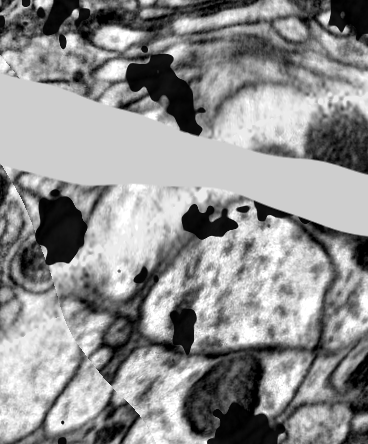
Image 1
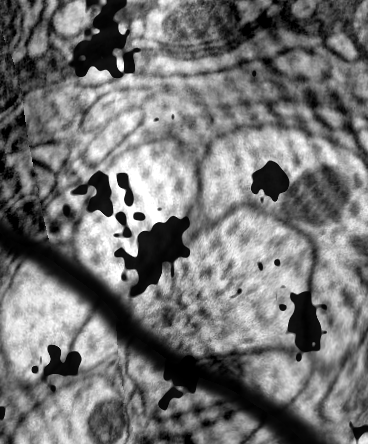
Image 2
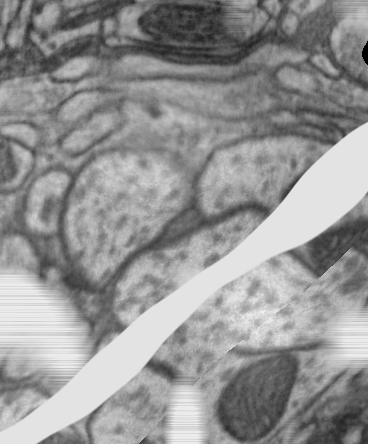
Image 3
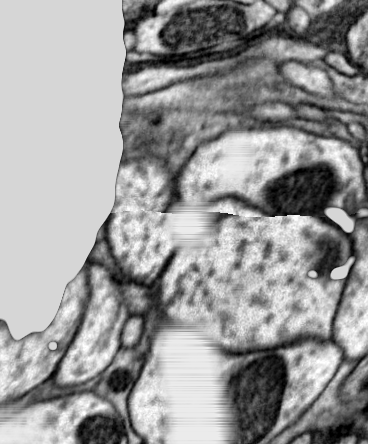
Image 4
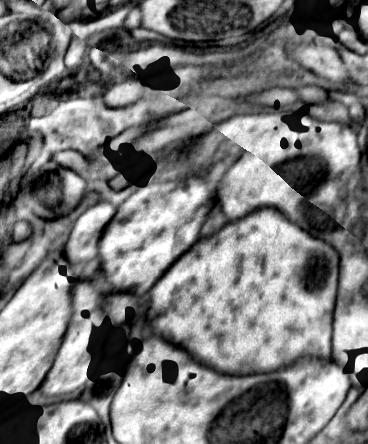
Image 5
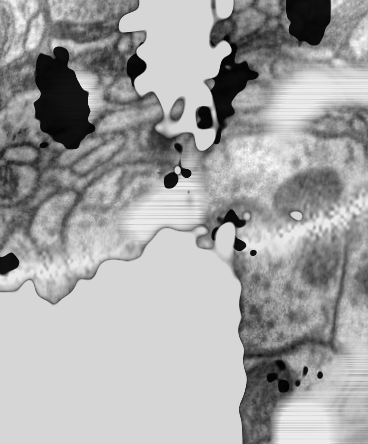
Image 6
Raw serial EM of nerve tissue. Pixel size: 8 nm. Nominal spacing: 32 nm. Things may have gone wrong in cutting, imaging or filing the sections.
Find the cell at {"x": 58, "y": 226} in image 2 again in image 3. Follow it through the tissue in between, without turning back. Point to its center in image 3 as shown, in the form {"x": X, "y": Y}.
{"x": 42, "y": 217}

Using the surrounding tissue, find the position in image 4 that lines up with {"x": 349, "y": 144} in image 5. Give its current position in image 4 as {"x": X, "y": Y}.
{"x": 351, "y": 157}

